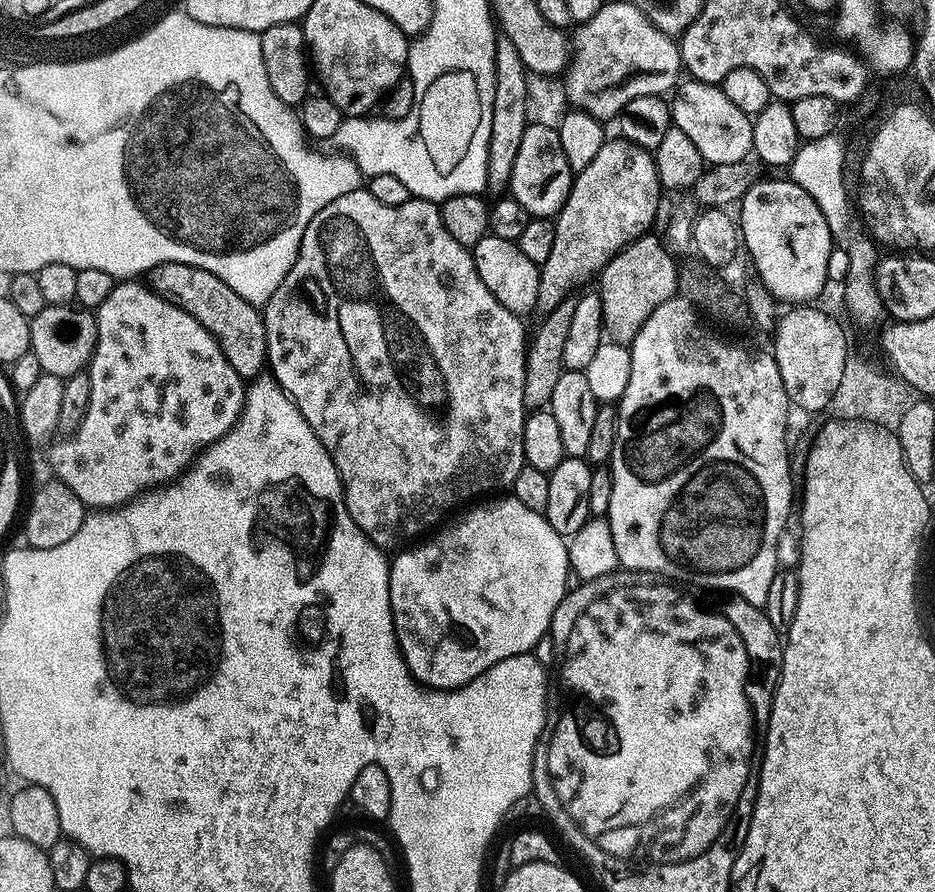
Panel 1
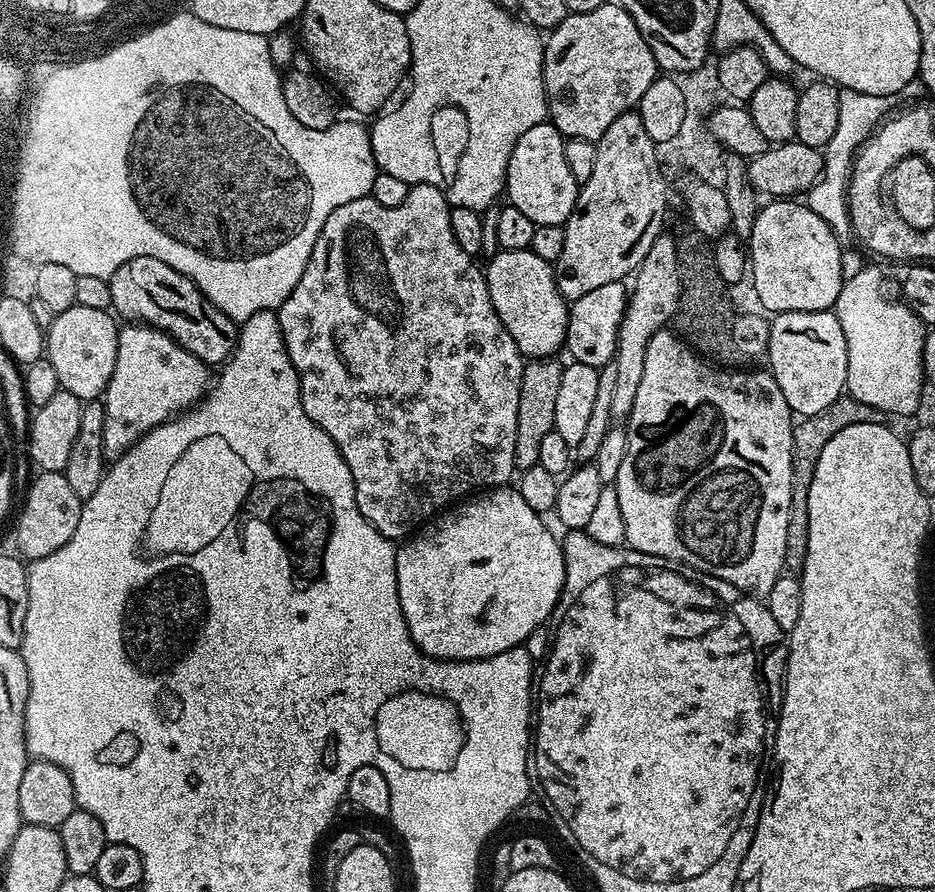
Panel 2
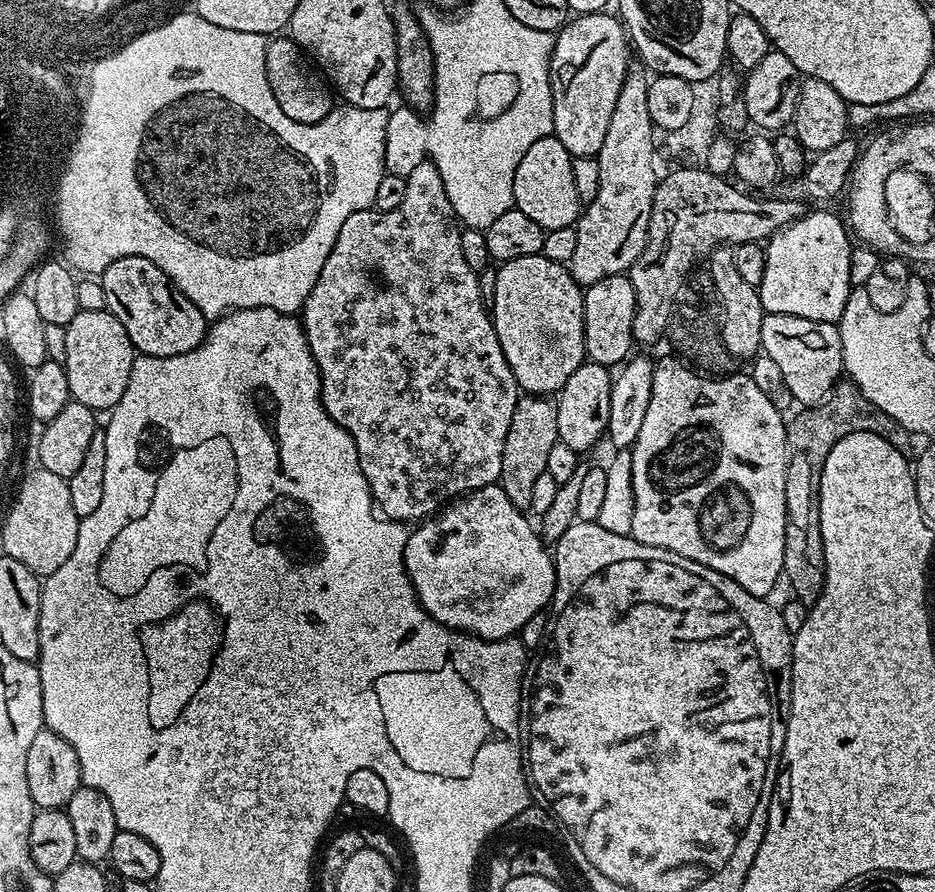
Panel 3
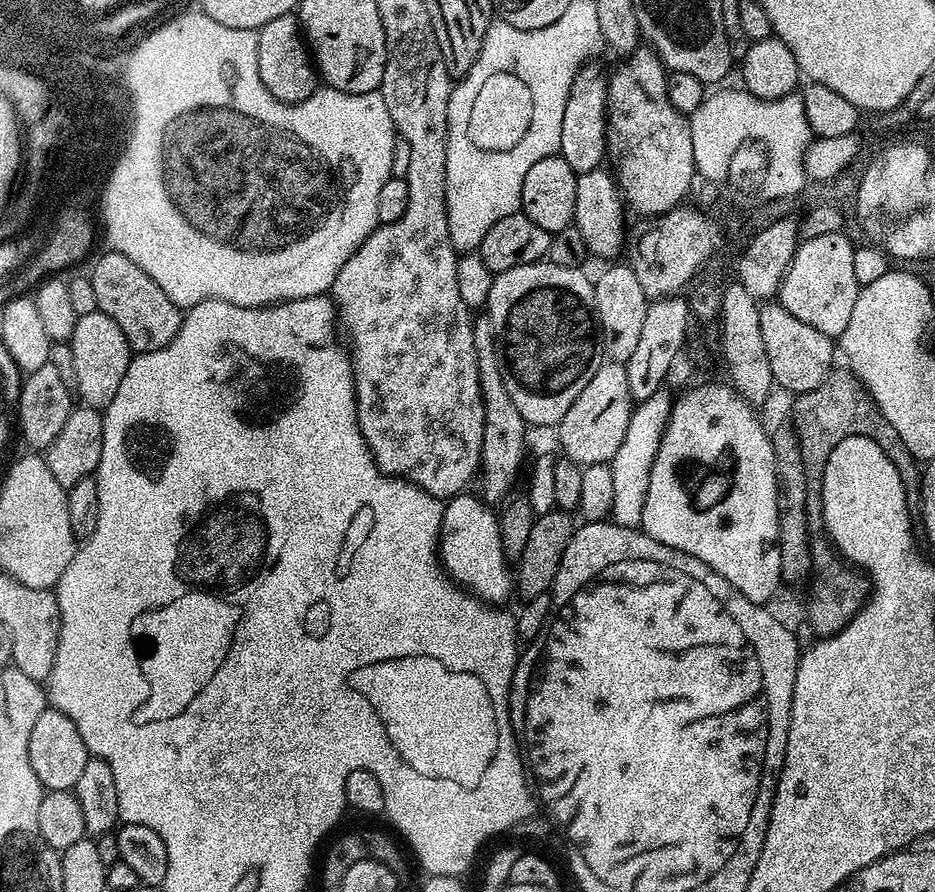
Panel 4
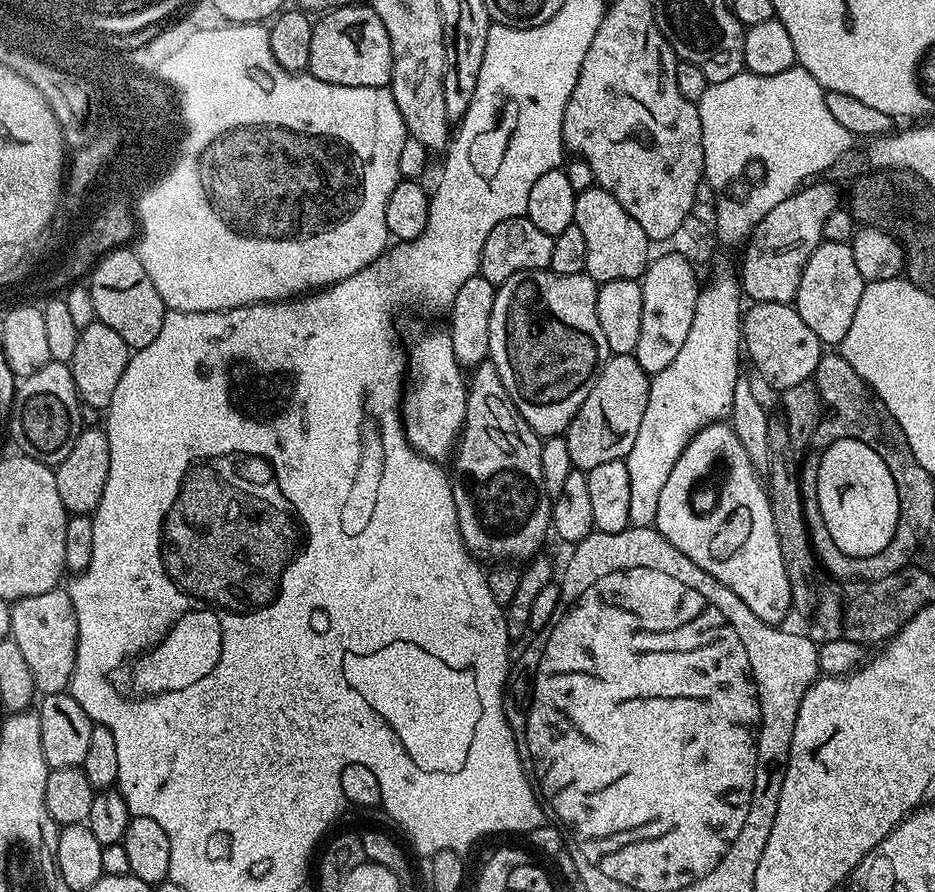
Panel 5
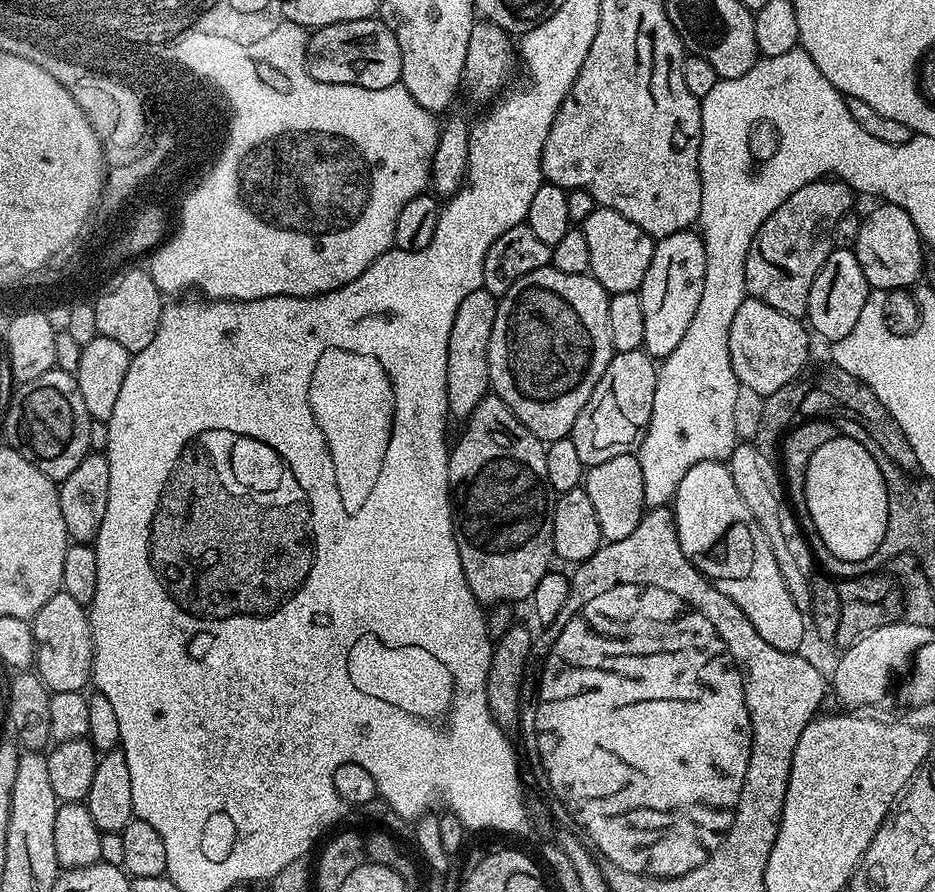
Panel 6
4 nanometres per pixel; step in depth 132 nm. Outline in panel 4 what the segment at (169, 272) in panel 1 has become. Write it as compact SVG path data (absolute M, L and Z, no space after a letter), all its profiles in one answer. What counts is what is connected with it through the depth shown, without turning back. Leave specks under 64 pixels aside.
M111 250L105 253L105 256L93 266L92 272L90 271L99 311L118 322L118 327L121 328L122 334L126 334L126 342L132 347L133 353L149 352L166 346L172 341L174 334L178 334L182 310L174 302L170 302L170 298L166 298L166 290L162 290L162 286L158 286L158 282L154 282L154 278L146 274L146 270L142 270L133 260L126 258L126 254Z

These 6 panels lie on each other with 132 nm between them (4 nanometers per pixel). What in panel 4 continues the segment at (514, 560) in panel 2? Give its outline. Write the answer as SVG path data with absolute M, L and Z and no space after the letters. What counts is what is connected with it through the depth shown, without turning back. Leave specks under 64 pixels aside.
M468 495L451 497L445 503L438 549L440 563L444 565L445 572L473 596L500 606L514 592L514 572L503 550L500 522L497 513L492 513L488 509L491 507L479 495Z

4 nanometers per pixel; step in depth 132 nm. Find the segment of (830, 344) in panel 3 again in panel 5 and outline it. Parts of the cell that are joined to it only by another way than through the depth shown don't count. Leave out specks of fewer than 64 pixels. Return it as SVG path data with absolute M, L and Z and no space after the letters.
M766 302L765 304L753 303L752 309L745 311L742 316L742 348L752 359L754 367L760 371L760 376L772 388L796 388L804 379L811 377L820 364L822 345L819 338L802 322L800 315L796 313L792 304L779 304L778 302Z

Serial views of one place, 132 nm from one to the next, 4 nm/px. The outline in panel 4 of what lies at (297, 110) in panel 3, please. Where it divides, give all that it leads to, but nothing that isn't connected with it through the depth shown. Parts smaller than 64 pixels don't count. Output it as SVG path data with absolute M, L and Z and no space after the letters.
M295 15L270 18L256 32L258 42L258 70L262 82L283 104L300 104L314 95L318 87L318 69L302 35Z

